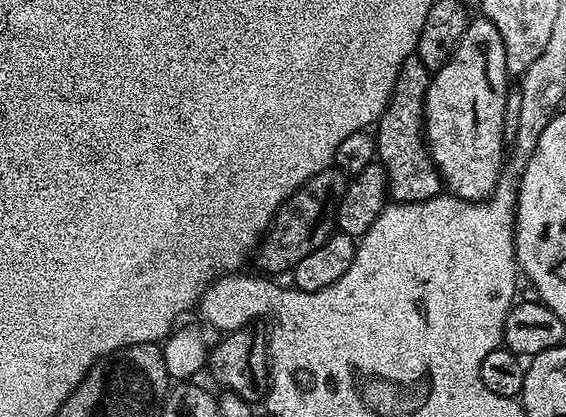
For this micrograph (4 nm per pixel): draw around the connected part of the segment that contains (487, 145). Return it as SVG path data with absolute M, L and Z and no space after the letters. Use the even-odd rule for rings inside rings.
M473 17L450 60L431 75L424 101L426 145L441 183L454 198L480 202L491 196L500 183L504 158L506 162L502 128L508 81L506 48L498 28L488 18Z

